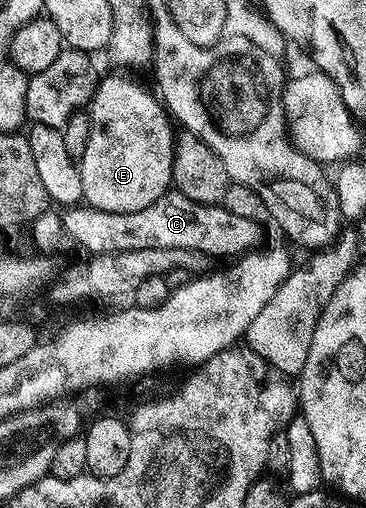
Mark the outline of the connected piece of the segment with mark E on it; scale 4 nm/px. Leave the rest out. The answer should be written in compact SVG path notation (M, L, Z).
M104 73L99 79L99 86L89 103L89 144L85 144L85 152L77 165L86 205L101 212L141 212L141 208L149 208L149 204L172 189L177 130L167 107L154 93L151 95L137 79L130 78L127 75L130 73L119 73L123 74Z

